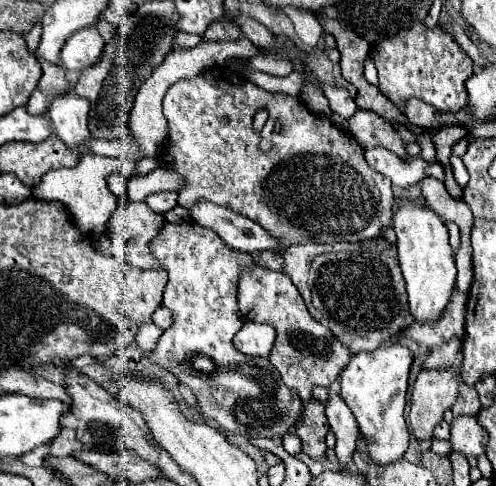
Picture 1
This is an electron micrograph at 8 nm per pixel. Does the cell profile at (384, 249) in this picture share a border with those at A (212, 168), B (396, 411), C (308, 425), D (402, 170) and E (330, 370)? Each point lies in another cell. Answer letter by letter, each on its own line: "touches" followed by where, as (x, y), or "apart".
A: touches (355, 241)
B: touches (371, 350)
C: apart
D: apart
E: touches (312, 315)

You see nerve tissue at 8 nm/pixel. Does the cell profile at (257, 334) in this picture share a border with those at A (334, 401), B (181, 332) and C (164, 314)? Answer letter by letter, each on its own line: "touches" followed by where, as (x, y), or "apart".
A: apart
B: touches (240, 350)
C: apart

